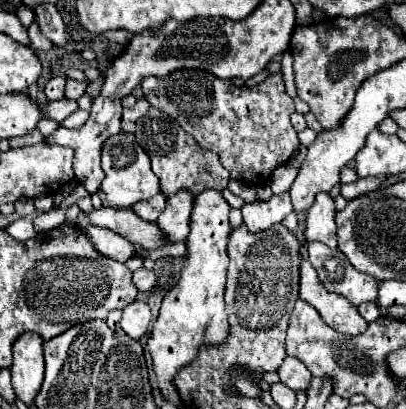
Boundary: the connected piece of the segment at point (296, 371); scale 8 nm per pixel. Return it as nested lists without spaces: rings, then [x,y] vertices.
[[[285,357],[283,363],[281,363],[281,367],[277,369],[277,375],[279,375],[281,383],[285,383],[287,387],[291,387],[293,391],[307,391],[309,381],[311,381],[311,373],[295,357]]]

